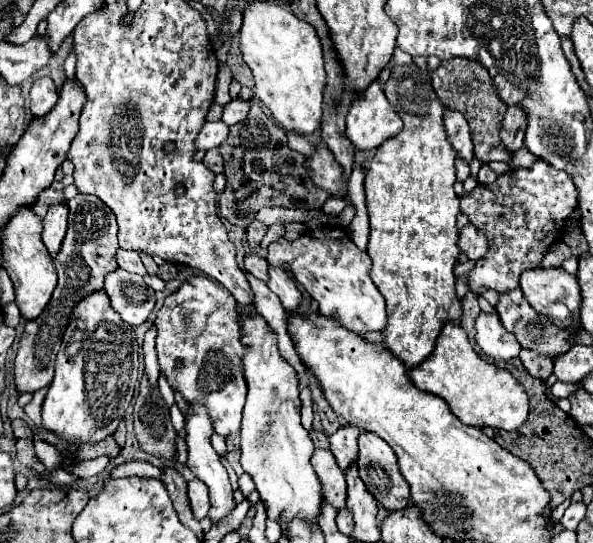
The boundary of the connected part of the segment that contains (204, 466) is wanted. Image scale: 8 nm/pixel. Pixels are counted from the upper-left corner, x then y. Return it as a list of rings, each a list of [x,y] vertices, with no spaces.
[[[190,405],[188,407],[186,433],[188,433],[186,435],[186,443],[188,443],[188,461],[186,461],[186,465],[196,475],[196,479],[200,479],[200,481],[204,481],[204,485],[208,485],[208,495],[210,495],[208,517],[210,517],[212,525],[216,525],[226,515],[230,515],[230,511],[236,507],[236,501],[234,501],[234,495],[232,495],[232,485],[228,481],[228,473],[226,473],[224,465],[220,463],[218,453],[210,445],[210,435],[214,433],[214,427],[212,427],[212,421],[210,421],[210,417],[208,417],[208,413],[202,405]]]

